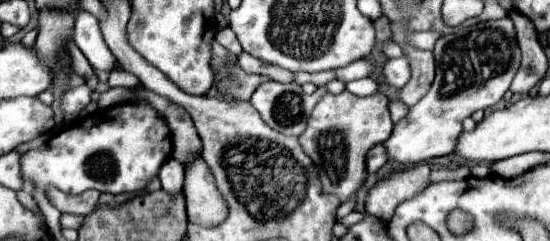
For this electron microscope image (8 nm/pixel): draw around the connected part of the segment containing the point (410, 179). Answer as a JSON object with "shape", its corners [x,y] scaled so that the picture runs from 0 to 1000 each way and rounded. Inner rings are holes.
{"shape":[[[764,680],[735,714],[716,714],[673,788],[665,880],[687,896],[698,921],[709,921],[720,855],[764,805],[775,763],[782,763],[778,680]]]}

